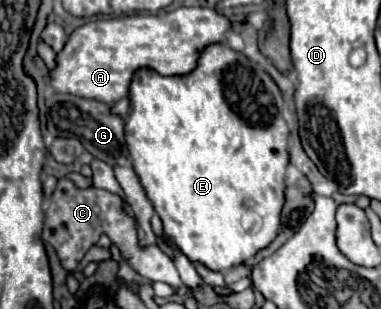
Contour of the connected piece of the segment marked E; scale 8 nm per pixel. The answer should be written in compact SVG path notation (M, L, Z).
M210 44L202 50L200 60L198 60L198 68L186 76L160 76L154 70L138 70L132 78L132 84L130 84L130 100L132 100L132 114L128 116L126 128L124 128L128 150L132 156L134 170L146 190L146 196L154 204L156 214L160 216L168 238L172 238L172 242L192 262L200 262L208 270L216 270L216 272L224 272L224 270L230 270L238 264L244 264L246 260L254 258L256 252L266 248L280 232L280 212L284 206L284 190L286 190L284 178L286 178L286 168L288 168L288 136L290 136L288 124L282 116L284 100L282 100L282 94L280 94L276 82L270 78L270 74L264 72L250 58L234 52L230 46Z

